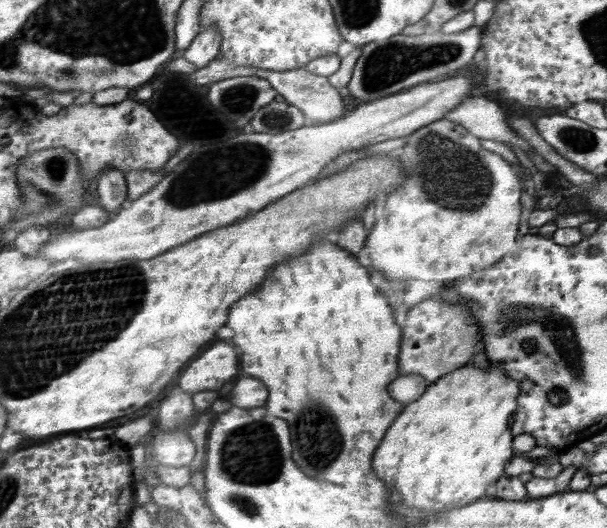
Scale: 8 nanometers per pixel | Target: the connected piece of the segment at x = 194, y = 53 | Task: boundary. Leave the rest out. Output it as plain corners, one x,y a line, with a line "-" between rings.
214,27
201,29
180,56
196,65
197,68
206,67
219,55
220,35
221,33

